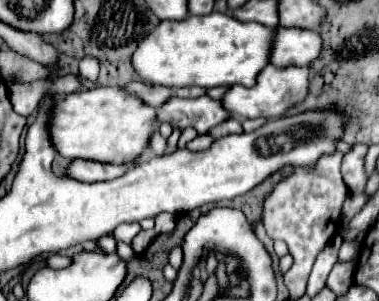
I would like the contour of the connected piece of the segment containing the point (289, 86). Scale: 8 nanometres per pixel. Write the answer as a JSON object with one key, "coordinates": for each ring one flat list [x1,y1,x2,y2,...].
{"coordinates":[[267,65,259,73,255,87,233,85,225,93,223,105,225,105,225,109,229,109,237,117,245,117,245,119,255,119,255,117,279,119,291,107,295,107,301,101,305,101,307,95,309,95,309,69,307,67,285,67,285,69,277,69,275,65]]}

